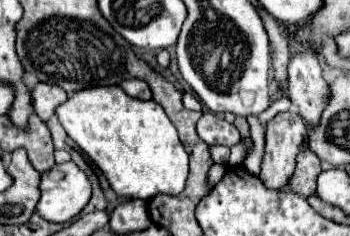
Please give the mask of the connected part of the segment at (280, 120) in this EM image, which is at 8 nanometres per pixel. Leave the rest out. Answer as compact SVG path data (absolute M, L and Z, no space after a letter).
M292 112L278 114L266 128L266 154L262 160L260 180L270 190L288 190L296 168L296 154L306 140L306 128L300 116Z

